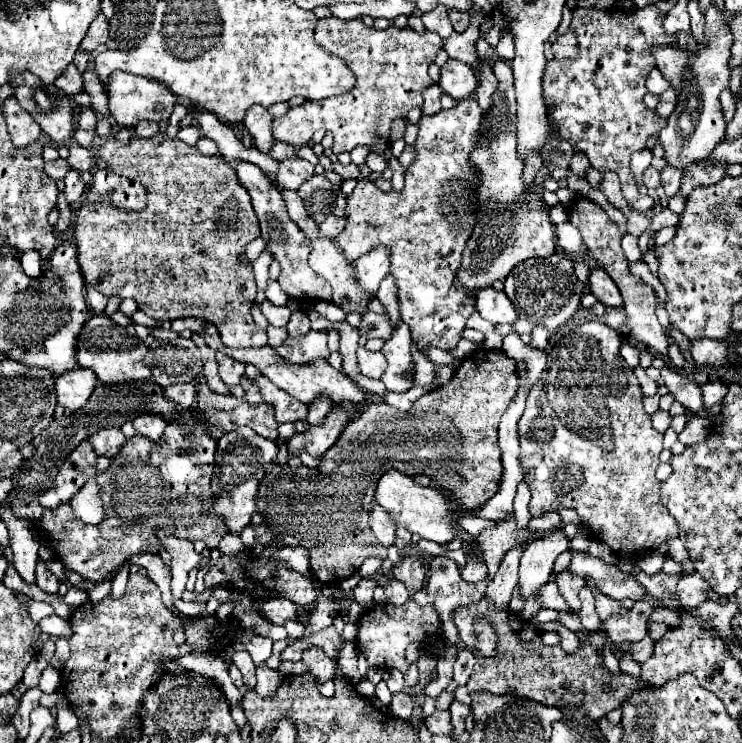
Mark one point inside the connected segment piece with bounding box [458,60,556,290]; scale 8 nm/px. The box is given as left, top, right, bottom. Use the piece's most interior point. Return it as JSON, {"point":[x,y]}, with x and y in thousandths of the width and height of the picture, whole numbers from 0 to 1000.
{"point":[691,299]}

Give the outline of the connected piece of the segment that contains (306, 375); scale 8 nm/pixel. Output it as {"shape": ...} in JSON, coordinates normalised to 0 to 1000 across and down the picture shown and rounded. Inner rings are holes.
{"shape":[[[299,466],[299,474],[307,476],[307,479],[315,479],[323,487],[342,490],[350,498],[350,503],[356,503],[358,509],[364,509],[367,517],[372,517],[375,522],[385,525],[391,533],[396,533],[399,538],[404,538],[410,544],[418,544],[418,541],[423,541],[431,533],[445,536],[447,544],[461,544],[461,541],[474,541],[480,546],[493,544],[491,525],[485,525],[464,501],[447,495],[442,490],[442,485],[431,485],[431,487],[423,487],[418,493],[399,493],[394,487],[383,487],[380,482],[375,482],[372,471],[364,468],[364,466],[356,466],[356,468],[334,468],[334,471],[307,471],[305,466]]]}

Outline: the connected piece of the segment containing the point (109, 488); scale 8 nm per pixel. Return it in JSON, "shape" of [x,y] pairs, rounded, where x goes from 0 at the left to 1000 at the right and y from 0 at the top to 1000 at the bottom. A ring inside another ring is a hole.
{"shape":[[[232,565],[224,573],[216,595],[205,595],[183,584],[173,592],[167,606],[162,606],[162,611],[151,619],[148,630],[132,638],[137,641],[135,657],[137,657],[137,673],[140,673],[140,689],[143,689],[143,697],[135,708],[119,708],[108,703],[100,694],[97,684],[92,684],[92,678],[78,681],[73,689],[59,689],[51,708],[57,719],[62,719],[61,723],[75,743],[75,748],[89,762],[102,767],[113,781],[124,781],[124,783],[137,783],[146,775],[151,778],[156,767],[162,767],[167,756],[173,756],[175,748],[181,746],[197,746],[197,743],[210,746],[216,735],[216,727],[210,724],[210,713],[218,713],[218,711],[224,719],[232,719],[256,729],[272,727],[278,729],[280,738],[288,738],[294,735],[296,724],[305,716],[296,692],[291,692],[288,686],[291,670],[283,659],[283,646],[288,638],[288,606],[291,606],[291,587],[286,587],[283,579],[264,573],[259,584],[251,584],[243,576],[240,565]]]}

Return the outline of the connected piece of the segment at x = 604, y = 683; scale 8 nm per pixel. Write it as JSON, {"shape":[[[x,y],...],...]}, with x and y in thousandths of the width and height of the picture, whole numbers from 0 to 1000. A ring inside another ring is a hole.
{"shape":[[[658,805],[639,810],[636,816],[620,816],[612,826],[612,840],[617,843],[620,861],[633,872],[642,883],[639,904],[631,915],[633,931],[639,929],[658,929],[671,937],[698,937],[714,939],[733,950],[747,950],[752,942],[760,942],[763,950],[771,956],[776,950],[787,950],[798,966],[809,969],[822,956],[838,950],[838,945],[860,929],[879,926],[876,918],[849,910],[844,904],[825,907],[819,899],[809,894],[809,880],[801,867],[792,861],[782,861],[774,878],[760,878],[755,869],[736,869],[730,864],[730,853],[717,837],[706,834],[701,826],[690,824],[687,818],[666,816]],[[642,829],[655,829],[671,851],[671,883],[652,886],[639,875],[642,856],[639,856],[639,834]]]}

